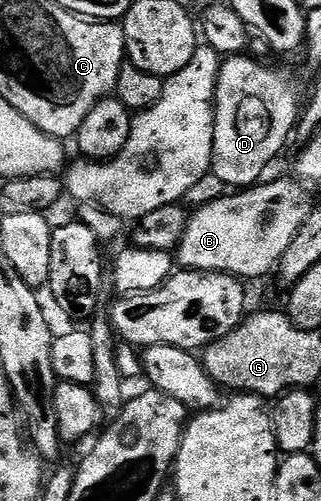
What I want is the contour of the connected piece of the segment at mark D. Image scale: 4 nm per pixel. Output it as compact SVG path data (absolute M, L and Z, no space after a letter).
M249 54L230 56L222 63L217 79L215 101L215 138L213 139L212 172L233 190L244 190L260 181L269 163L280 154L294 135L297 121L303 111L303 100L297 97L293 84L281 72L268 68L269 64Z

